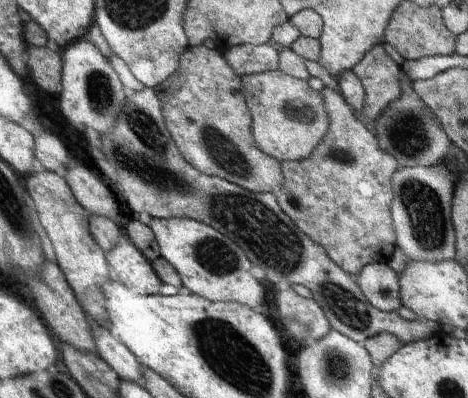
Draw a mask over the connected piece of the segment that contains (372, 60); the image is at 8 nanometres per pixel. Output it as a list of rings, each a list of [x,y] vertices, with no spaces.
[[[383,43],[372,46],[362,60],[352,68],[359,77],[366,94],[364,112],[368,118],[378,118],[380,112],[400,98],[401,67],[386,54]]]

